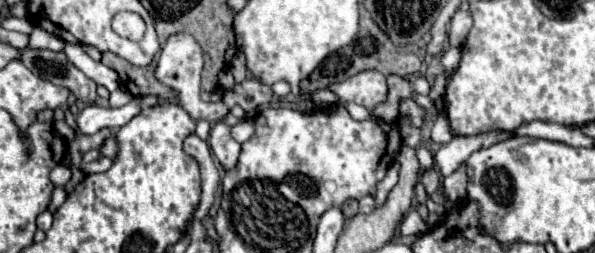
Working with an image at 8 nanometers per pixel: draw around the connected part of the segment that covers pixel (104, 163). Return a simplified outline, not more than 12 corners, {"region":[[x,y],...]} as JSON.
{"region":[[108,157],[84,166],[86,174],[105,172],[112,165]]}

